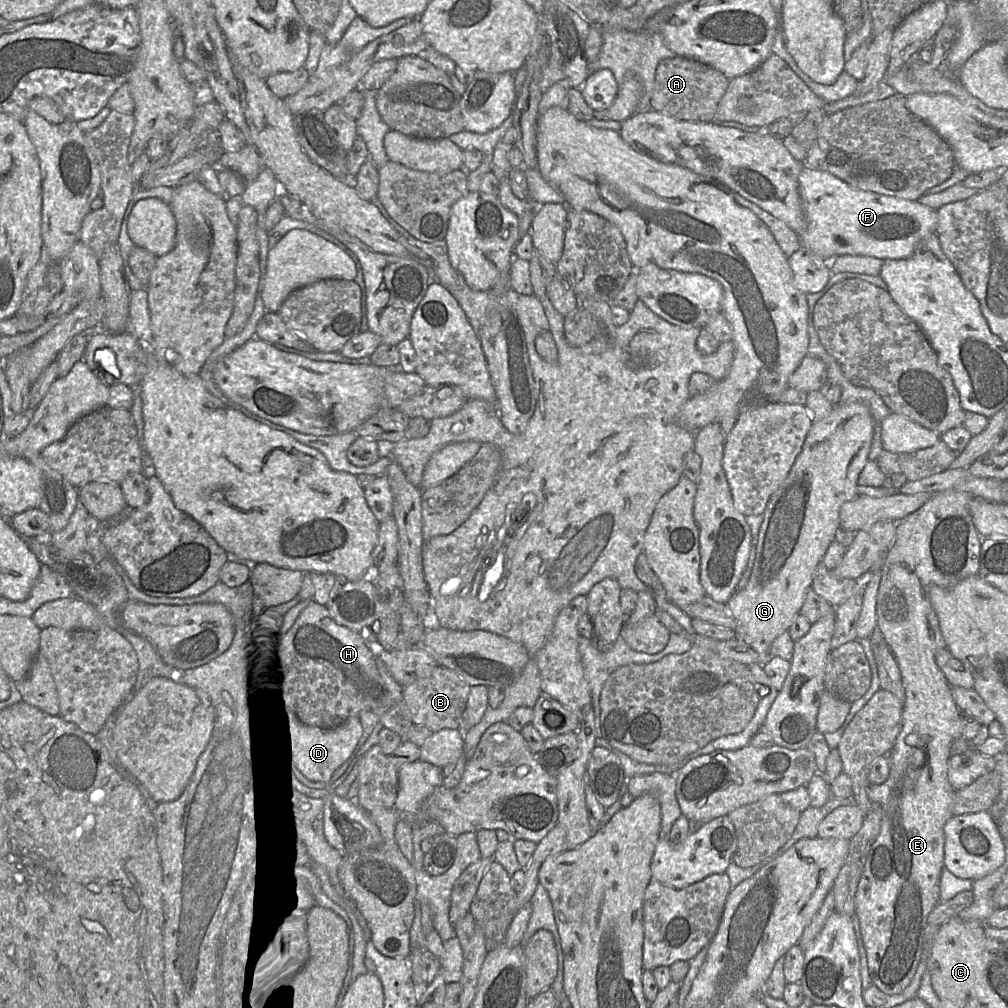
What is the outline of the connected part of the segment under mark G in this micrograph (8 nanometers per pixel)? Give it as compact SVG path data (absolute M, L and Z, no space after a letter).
M861 403L836 404L826 418L812 422L788 476L771 496L763 513L749 581L726 603L737 623L734 629L736 638L759 654L768 654L772 642L789 629L800 613L815 571L840 529L840 509L844 503L857 497L857 481L868 462L873 434L873 418L867 406Z

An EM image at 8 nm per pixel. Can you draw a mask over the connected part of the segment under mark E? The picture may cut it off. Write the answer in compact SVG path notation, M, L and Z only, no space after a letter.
M945 490L931 495L929 500L918 510L907 515L897 522L895 538L887 551L881 565L881 581L877 594L876 614L877 628L881 631L891 652L898 664L902 684L905 689L905 699L902 708L901 730L895 740L892 749L882 756L887 756L889 761L889 776L881 784L869 784L868 798L873 803L878 803L882 809L880 832L871 845L865 859L861 877L855 895L855 916L858 919L861 937L867 956L867 963L872 984L880 991L888 995L901 993L911 982L919 961L921 959L924 939L926 934L927 919L932 909L939 903L939 880L944 867L945 823L954 815L954 796L956 790L948 780L948 761L951 756L950 748L956 738L961 735L960 709L952 696L951 685L946 680L935 659L939 649L946 648L945 641L940 631L939 621L928 597L928 588L937 585L942 588L952 588L960 581L978 574L982 537L977 532L969 512L969 503L973 495L963 491Z

